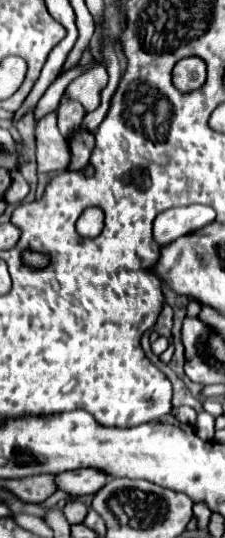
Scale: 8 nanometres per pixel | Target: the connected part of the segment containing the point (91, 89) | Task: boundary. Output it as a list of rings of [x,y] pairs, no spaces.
[[[91,58],[91,62],[93,66],[77,76],[65,90],[69,98],[85,106],[85,112],[93,112],[101,104],[101,90],[107,86],[107,68],[97,58]]]

